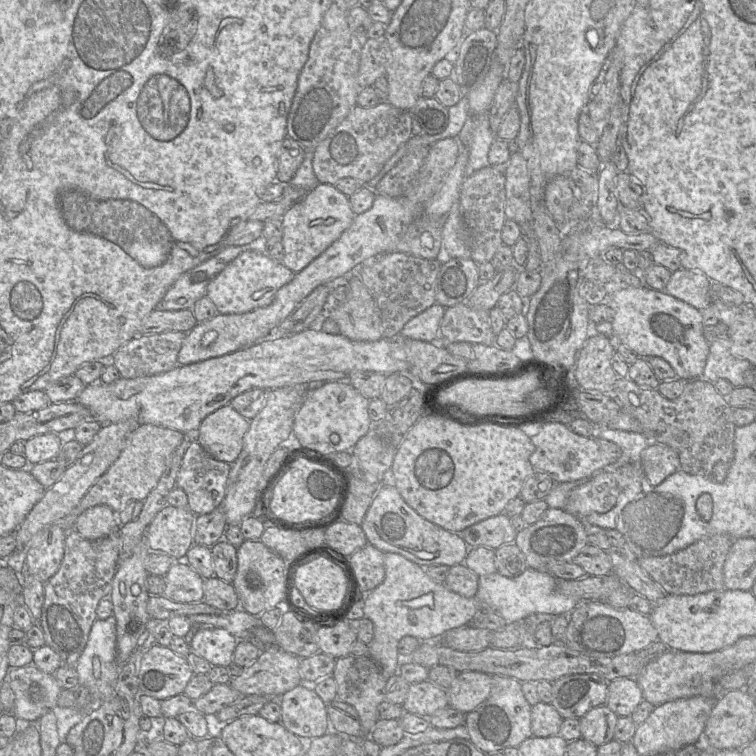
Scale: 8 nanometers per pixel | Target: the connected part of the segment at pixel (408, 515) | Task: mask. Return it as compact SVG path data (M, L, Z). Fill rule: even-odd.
M388 480L380 485L361 527L369 544L384 553L401 554L421 567L452 567L464 563L470 549L462 538L462 533L450 532L423 518L404 501L397 488Z

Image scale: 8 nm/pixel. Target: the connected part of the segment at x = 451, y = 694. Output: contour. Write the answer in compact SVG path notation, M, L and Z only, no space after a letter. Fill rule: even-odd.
M478 671L460 672L447 688L449 706L467 714L489 697L491 688L492 675Z

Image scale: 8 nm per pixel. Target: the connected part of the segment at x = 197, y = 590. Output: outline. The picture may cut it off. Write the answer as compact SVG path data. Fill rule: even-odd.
M175 561L164 575L164 580L163 596L169 600L181 603L199 602L204 597L204 578L189 564L180 564Z

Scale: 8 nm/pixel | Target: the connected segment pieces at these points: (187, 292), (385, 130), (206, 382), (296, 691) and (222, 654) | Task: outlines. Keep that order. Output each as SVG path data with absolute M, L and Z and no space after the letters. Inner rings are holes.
M259 242L243 246L227 246L216 255L184 272L168 289L157 309L191 309L200 298L206 295L212 279L248 249L259 249Z
M387 102L374 107L355 106L345 119L314 149L313 171L320 184L335 185L342 178L351 177L367 183L384 164L412 136L412 116Z
M312 329L294 334L271 334L251 346L200 362L177 365L161 374L131 379L121 377L110 384L99 381L86 385L76 401L88 408L93 420L101 424L135 419L140 425L154 424L181 431L185 435L193 435L209 414L230 404L233 398L251 389L313 386L327 381L347 380L350 374L359 371L374 371L385 375L409 372L408 361L392 357L391 351L392 340L386 338L374 342L352 341L340 334L327 334Z
M301 683L281 696L280 722L304 741L330 731L326 703L311 684Z
M203 627L194 634L190 652L204 658L213 666L233 664L238 638L223 628Z

